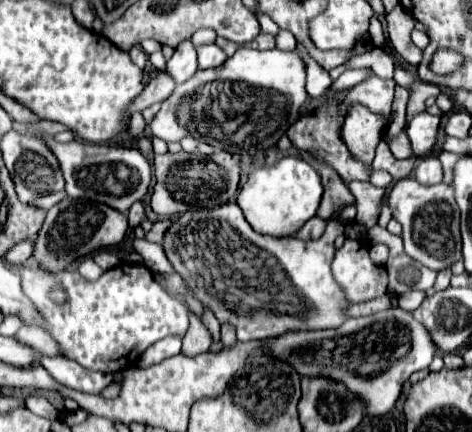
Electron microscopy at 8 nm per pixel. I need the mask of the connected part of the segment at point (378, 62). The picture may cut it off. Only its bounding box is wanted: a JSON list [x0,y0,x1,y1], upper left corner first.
[329,47,395,80]

